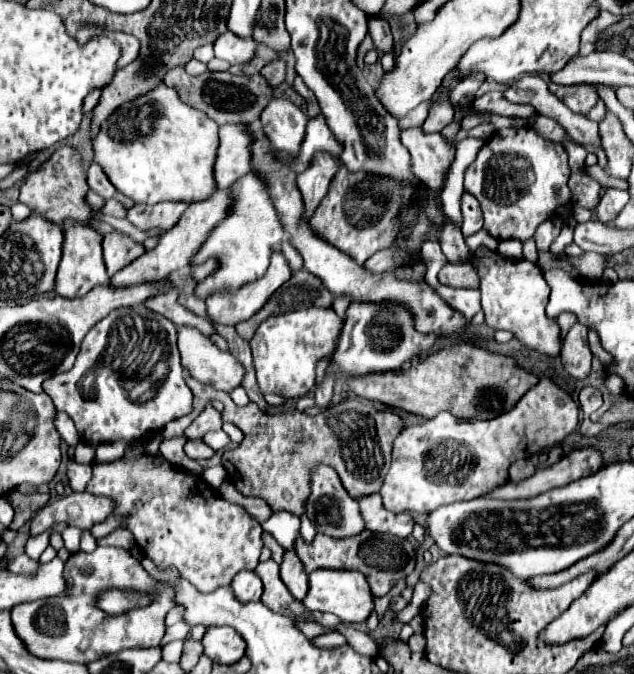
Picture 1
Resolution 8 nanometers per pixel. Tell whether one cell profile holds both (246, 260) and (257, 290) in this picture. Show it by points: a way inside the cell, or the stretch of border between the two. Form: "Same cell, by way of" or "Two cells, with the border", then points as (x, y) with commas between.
Two cells, with the border (205, 300), (212, 293), (222, 292), (223, 290), (233, 293), (244, 287), (244, 285), (264, 277), (270, 266), (274, 251), (278, 250)

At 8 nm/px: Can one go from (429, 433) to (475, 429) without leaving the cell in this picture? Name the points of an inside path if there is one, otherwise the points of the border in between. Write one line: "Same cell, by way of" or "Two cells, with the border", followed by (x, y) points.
Same cell, by way of (452, 431)

